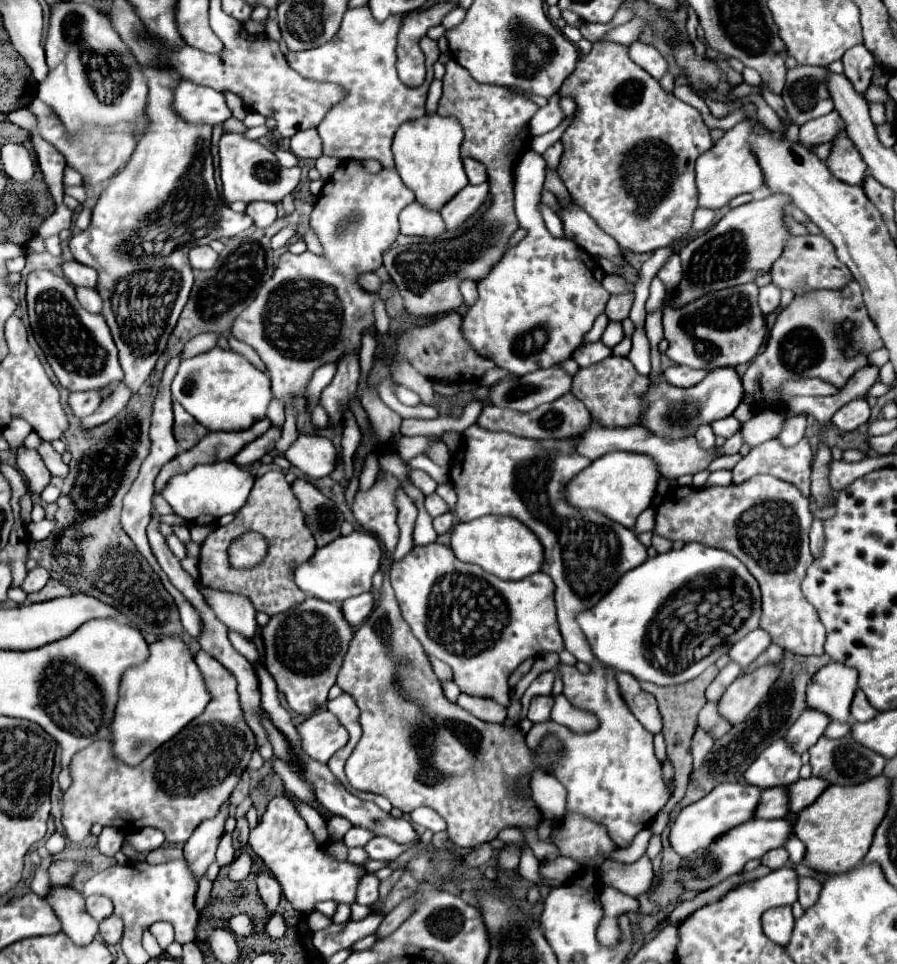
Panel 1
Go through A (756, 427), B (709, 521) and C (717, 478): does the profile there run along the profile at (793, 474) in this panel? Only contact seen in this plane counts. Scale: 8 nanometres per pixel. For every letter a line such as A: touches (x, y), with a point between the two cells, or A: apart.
A: touches (763, 442)
B: touches (777, 478)
C: touches (732, 476)

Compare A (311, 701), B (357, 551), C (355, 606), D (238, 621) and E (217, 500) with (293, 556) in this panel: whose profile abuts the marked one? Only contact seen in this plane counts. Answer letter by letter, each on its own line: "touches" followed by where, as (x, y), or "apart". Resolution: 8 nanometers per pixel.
A: touches (289, 609)
B: touches (293, 574)
C: apart
D: touches (230, 592)
E: touches (248, 496)

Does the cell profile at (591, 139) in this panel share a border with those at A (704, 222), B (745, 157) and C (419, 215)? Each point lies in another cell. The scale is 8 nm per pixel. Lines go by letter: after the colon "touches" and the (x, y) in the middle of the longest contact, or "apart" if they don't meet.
A: touches (692, 218)
B: touches (694, 173)
C: apart

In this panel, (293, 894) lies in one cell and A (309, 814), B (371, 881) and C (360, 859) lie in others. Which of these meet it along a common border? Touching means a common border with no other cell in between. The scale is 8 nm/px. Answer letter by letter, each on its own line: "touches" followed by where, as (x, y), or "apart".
A: touches (307, 825)
B: touches (357, 886)
C: touches (355, 864)

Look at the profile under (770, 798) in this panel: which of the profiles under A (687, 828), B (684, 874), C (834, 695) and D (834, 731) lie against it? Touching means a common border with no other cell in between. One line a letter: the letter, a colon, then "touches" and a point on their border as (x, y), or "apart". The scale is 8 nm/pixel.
A: touches (757, 803)
B: touches (768, 819)
C: apart
D: apart

